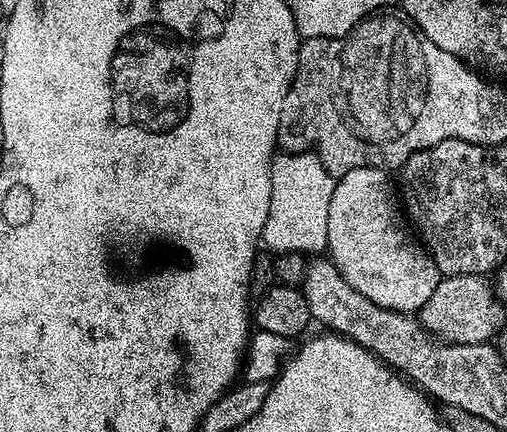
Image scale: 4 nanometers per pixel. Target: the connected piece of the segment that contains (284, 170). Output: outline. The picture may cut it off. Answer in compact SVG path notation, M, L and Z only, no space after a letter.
M312 150L274 154L271 165L271 209L263 225L261 243L269 246L273 253L324 252L329 246L327 209L331 205L334 182L333 174Z

